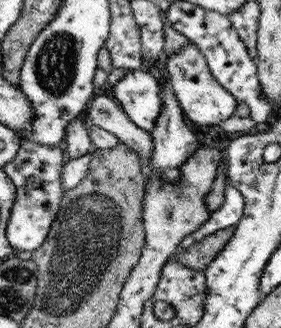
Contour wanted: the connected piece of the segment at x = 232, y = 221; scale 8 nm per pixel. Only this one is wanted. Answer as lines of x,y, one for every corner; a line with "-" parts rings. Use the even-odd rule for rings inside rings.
227,185
223,206
210,214
209,220
207,220
207,223
205,223
201,229
184,237
178,253
180,253
182,249
191,248
193,244
201,242
204,237
212,235
221,229
237,226
237,223
243,216
243,207
243,195
235,189
235,187
229,187

